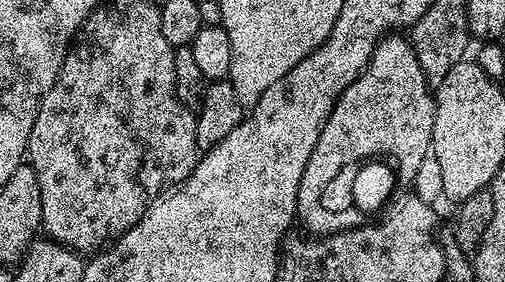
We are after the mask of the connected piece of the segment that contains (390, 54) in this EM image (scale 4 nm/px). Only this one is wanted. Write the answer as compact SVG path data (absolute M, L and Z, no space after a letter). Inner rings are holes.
M383 36L378 47L372 52L370 62L362 70L362 75L349 86L344 93L338 97L324 128L320 132L320 140L316 140L316 148L312 148L312 156L308 156L308 164L304 168L304 176L300 176L300 188L298 189L298 213L296 215L299 223L303 222L307 226L309 233L314 236L325 236L328 234L338 234L342 231L336 228L338 220L326 220L326 210L324 210L324 196L322 190L326 184L334 178L338 172L338 166L350 164L358 156L366 156L370 152L390 152L390 156L380 154L382 160L388 160L384 168L388 166L390 174L382 170L382 180L384 188L388 192L397 195L402 190L406 190L414 182L414 177L422 170L422 165L428 162L428 155L432 147L432 128L434 127L434 96L432 87L426 81L424 72L420 68L420 60L416 60L416 52L410 47L409 41L402 36ZM392 156L400 162L398 168L398 180L392 176Z

